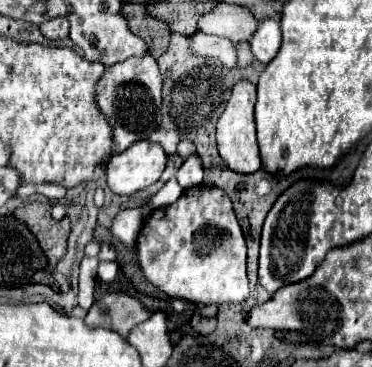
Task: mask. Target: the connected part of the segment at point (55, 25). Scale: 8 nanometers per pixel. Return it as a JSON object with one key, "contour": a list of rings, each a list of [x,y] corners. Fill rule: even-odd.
{"contour":[[[58,17],[58,19],[52,19],[52,21],[42,23],[42,25],[40,25],[40,31],[42,31],[44,37],[48,37],[48,39],[64,39],[64,37],[68,37],[68,33],[70,33],[70,23],[68,23],[68,19]]]}

